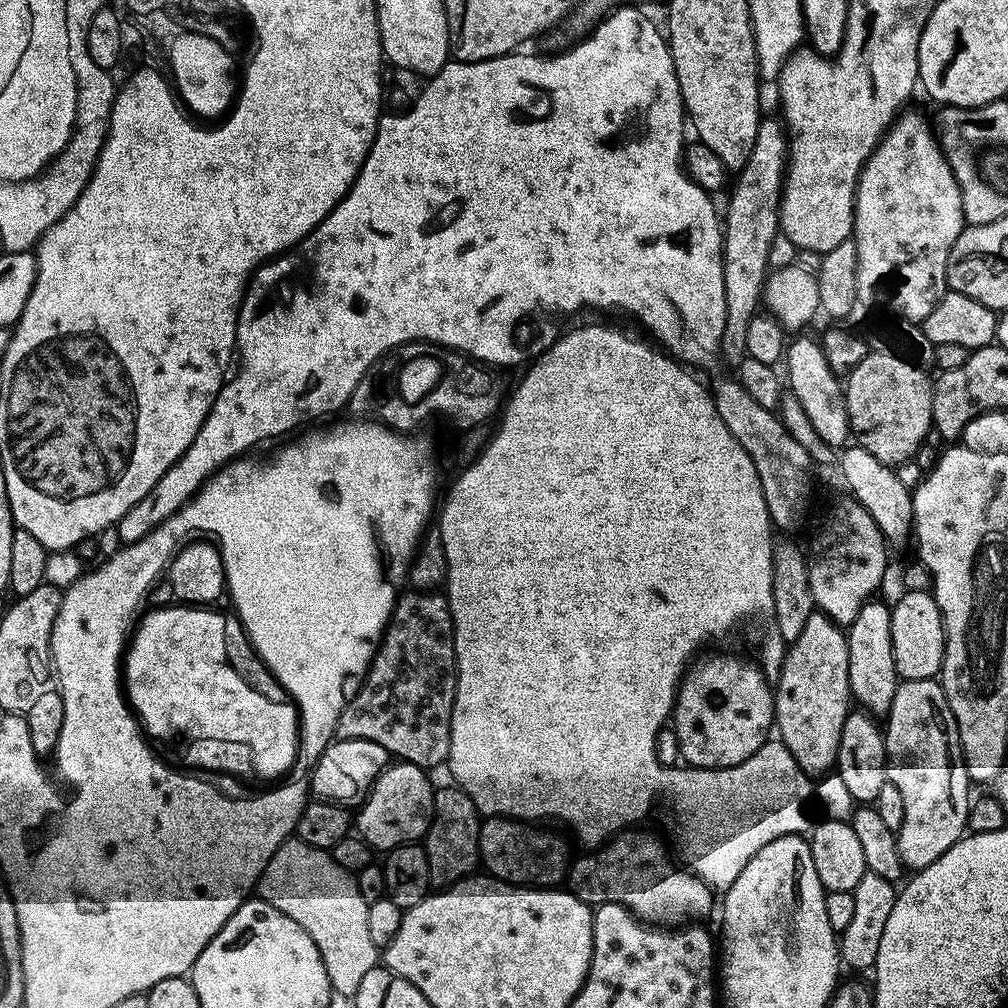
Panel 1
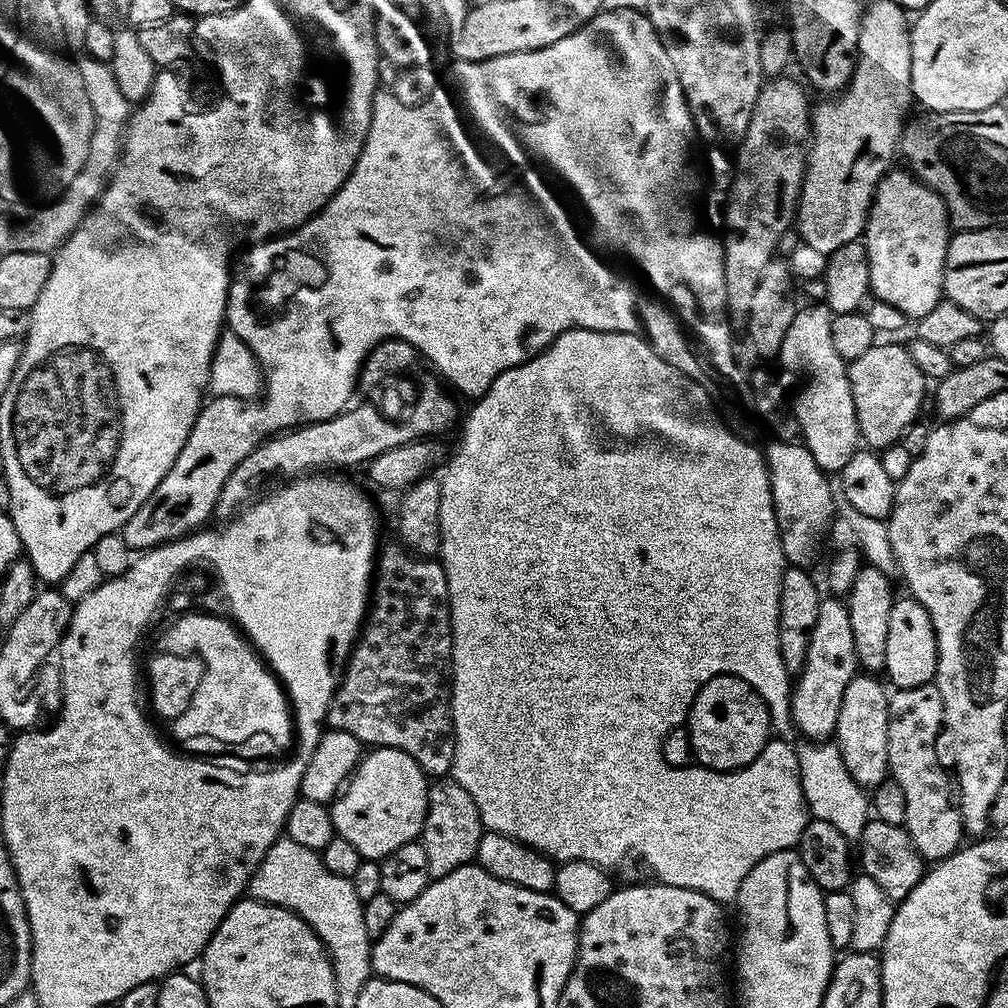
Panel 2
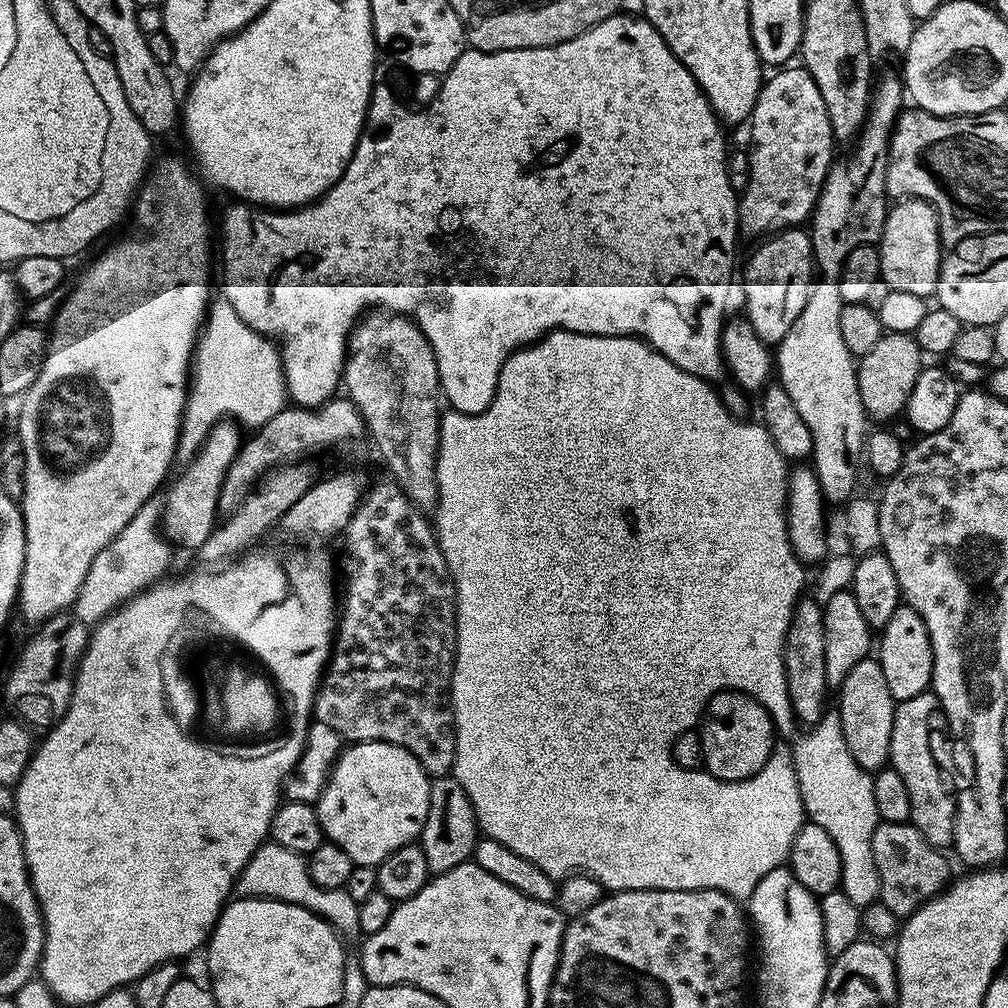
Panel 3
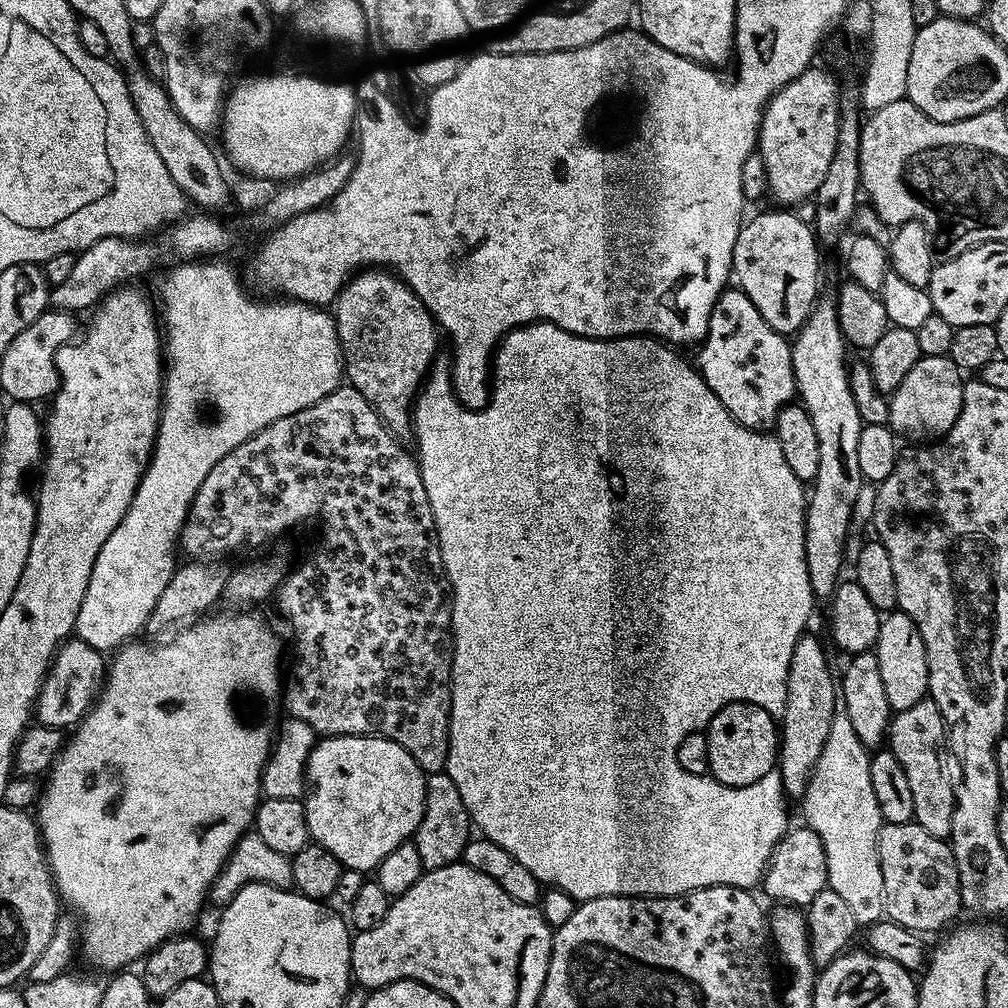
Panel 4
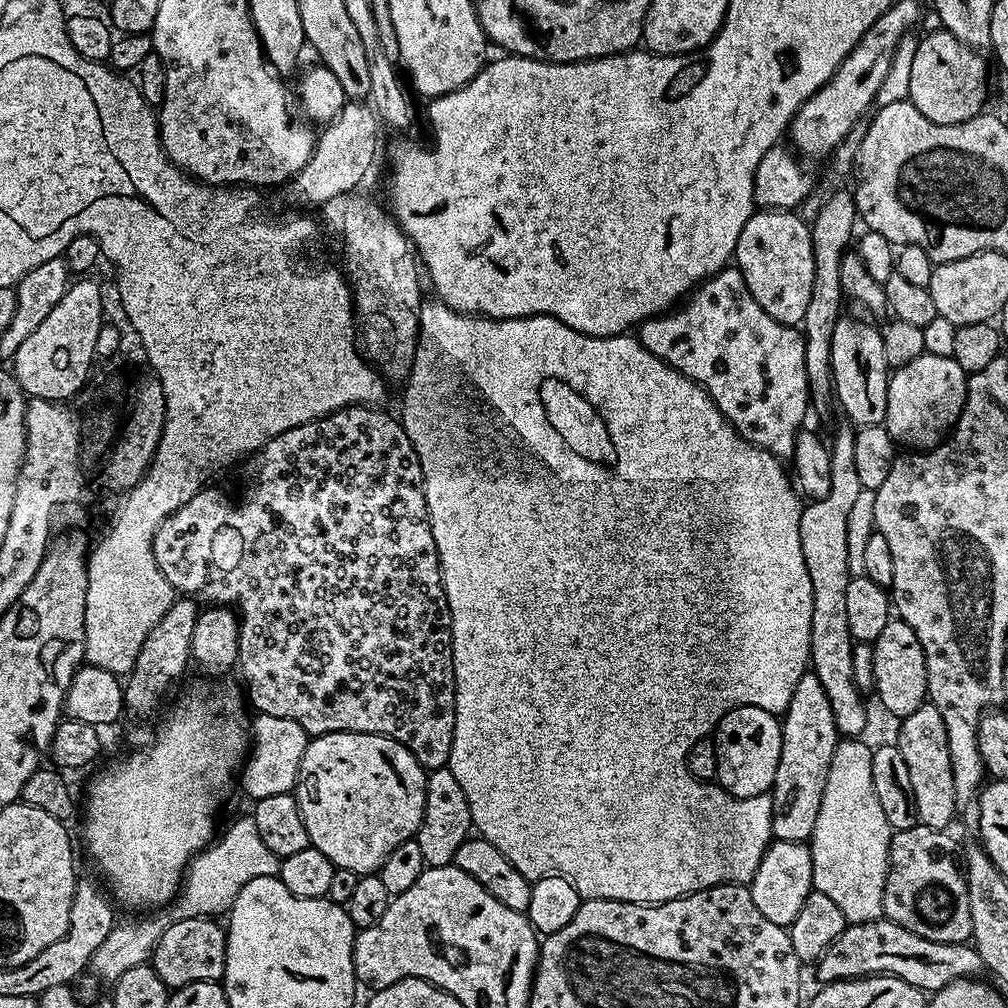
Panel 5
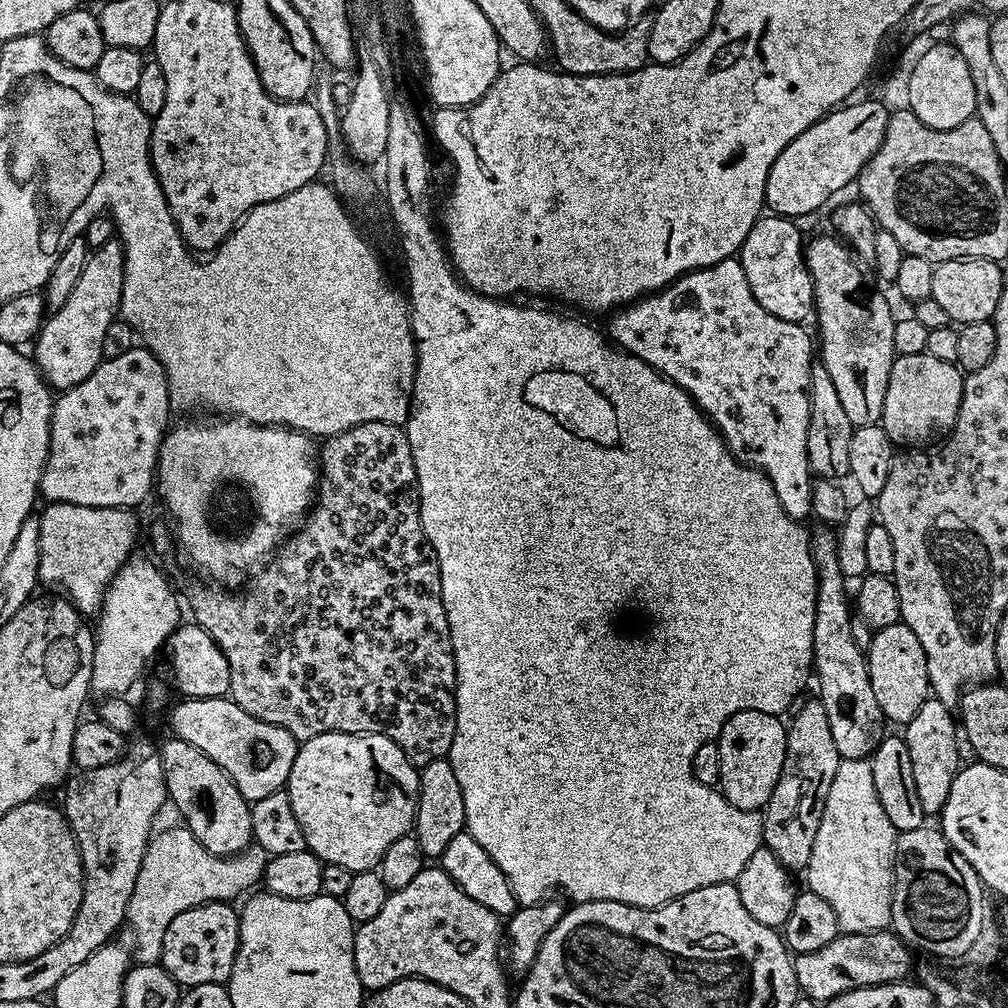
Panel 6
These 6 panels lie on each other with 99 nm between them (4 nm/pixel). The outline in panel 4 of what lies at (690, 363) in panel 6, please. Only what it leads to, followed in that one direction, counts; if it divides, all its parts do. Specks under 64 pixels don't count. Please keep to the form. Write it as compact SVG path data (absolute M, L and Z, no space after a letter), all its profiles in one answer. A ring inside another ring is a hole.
M738 286L725 288L718 298L714 310L710 314L708 333L699 345L695 367L701 378L714 390L718 402L726 406L726 410L742 426L752 428L756 432L768 432L775 429L776 419L784 407L797 399L796 379L794 378L794 362L792 361L792 345L789 337L783 332L774 330L762 314L758 314L758 306L746 298L746 294Z

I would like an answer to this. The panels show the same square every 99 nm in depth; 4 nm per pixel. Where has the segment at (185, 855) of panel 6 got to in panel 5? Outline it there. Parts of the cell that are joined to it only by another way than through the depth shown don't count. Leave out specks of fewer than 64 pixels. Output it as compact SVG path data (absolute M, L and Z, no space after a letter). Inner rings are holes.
M251 814L240 816L215 842L199 852L184 872L184 882L179 893L171 904L163 910L153 911L145 920L121 919L112 930L112 939L102 942L98 950L94 950L94 958L90 965L91 975L100 980L115 982L126 974L126 970L134 970L134 966L151 961L152 951L158 946L162 934L174 922L182 922L186 918L220 918L231 912L234 898L246 886L246 882L254 882L254 878L275 876L280 871L281 857L269 850L262 838L258 838L258 826Z

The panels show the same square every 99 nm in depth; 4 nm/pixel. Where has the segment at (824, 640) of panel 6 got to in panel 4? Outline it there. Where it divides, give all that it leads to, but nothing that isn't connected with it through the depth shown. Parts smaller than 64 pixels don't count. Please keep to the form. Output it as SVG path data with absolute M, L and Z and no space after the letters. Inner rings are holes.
M817 299L812 306L812 313L808 315L808 320L800 327L799 332L795 333L791 345L798 400L814 424L819 445L818 474L806 500L804 532L810 545L810 563L813 569L817 573L828 572L835 566L836 559L841 559L842 541L851 526L851 510L854 509L854 502L857 501L859 488L866 482L862 469L858 466L858 440L862 421L858 414L858 406L854 406L854 394L850 390L848 381L850 364L849 361L844 361L846 341L838 326L835 299Z

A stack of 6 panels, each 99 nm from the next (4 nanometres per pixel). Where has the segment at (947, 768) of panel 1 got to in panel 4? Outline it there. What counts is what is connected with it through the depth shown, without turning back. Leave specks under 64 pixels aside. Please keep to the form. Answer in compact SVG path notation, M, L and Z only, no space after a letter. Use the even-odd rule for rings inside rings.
M926 694L918 702L897 707L890 722L890 742L888 756L906 774L906 783L910 786L910 798L914 798L912 820L920 825L930 838L945 842L952 839L952 819L958 806L956 788L942 765L936 764L936 752L932 749L932 735L936 727L941 727L942 717L935 696Z

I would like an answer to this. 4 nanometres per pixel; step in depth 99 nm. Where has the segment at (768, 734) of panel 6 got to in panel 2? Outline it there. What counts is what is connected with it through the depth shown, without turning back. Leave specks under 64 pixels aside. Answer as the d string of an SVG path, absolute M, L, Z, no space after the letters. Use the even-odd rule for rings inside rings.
M715 676L694 698L686 721L688 737L692 743L695 763L701 768L711 768L714 772L734 772L745 768L758 758L758 754L770 743L770 713L762 698L742 678L737 676Z

